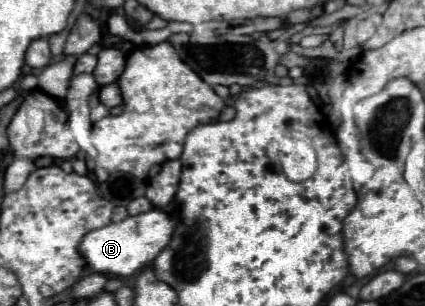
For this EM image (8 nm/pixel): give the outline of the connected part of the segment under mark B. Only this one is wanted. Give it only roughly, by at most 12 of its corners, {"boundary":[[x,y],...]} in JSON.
{"boundary":[[158,207],[94,229],[78,251],[88,271],[130,277],[170,243]]}

